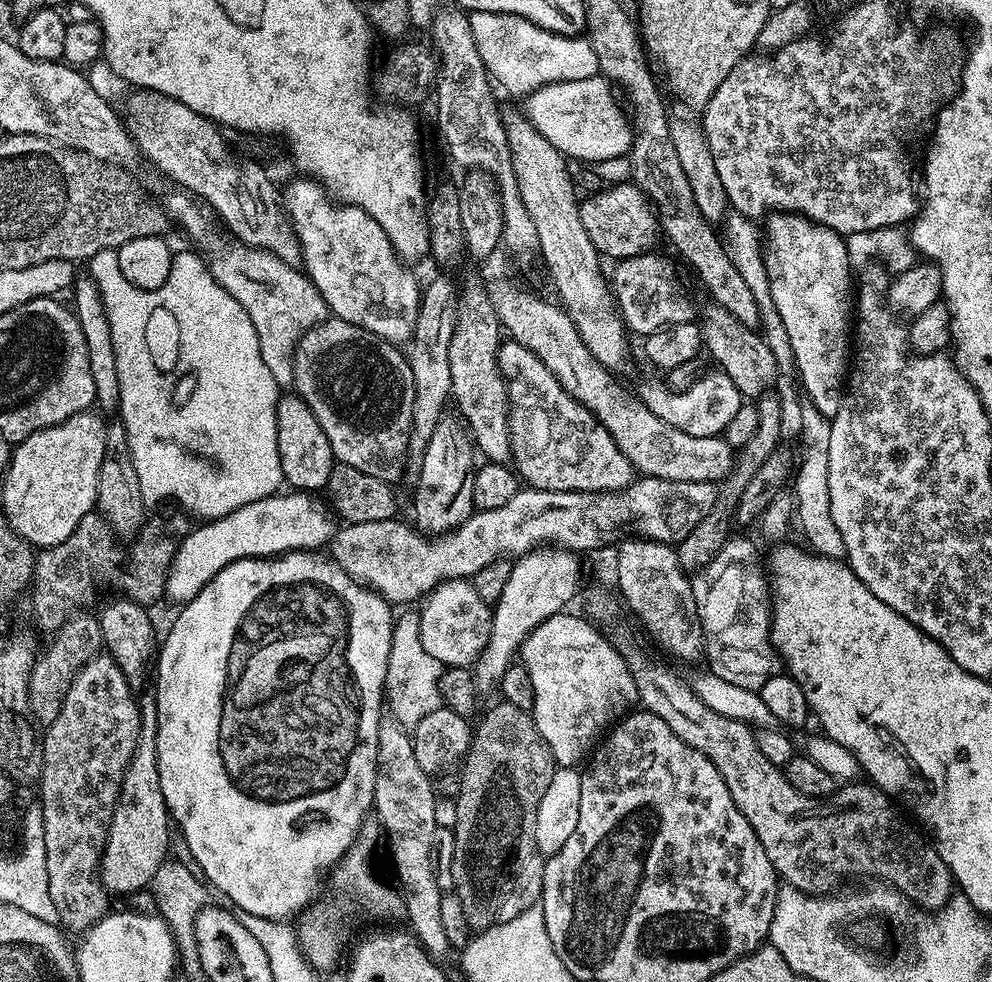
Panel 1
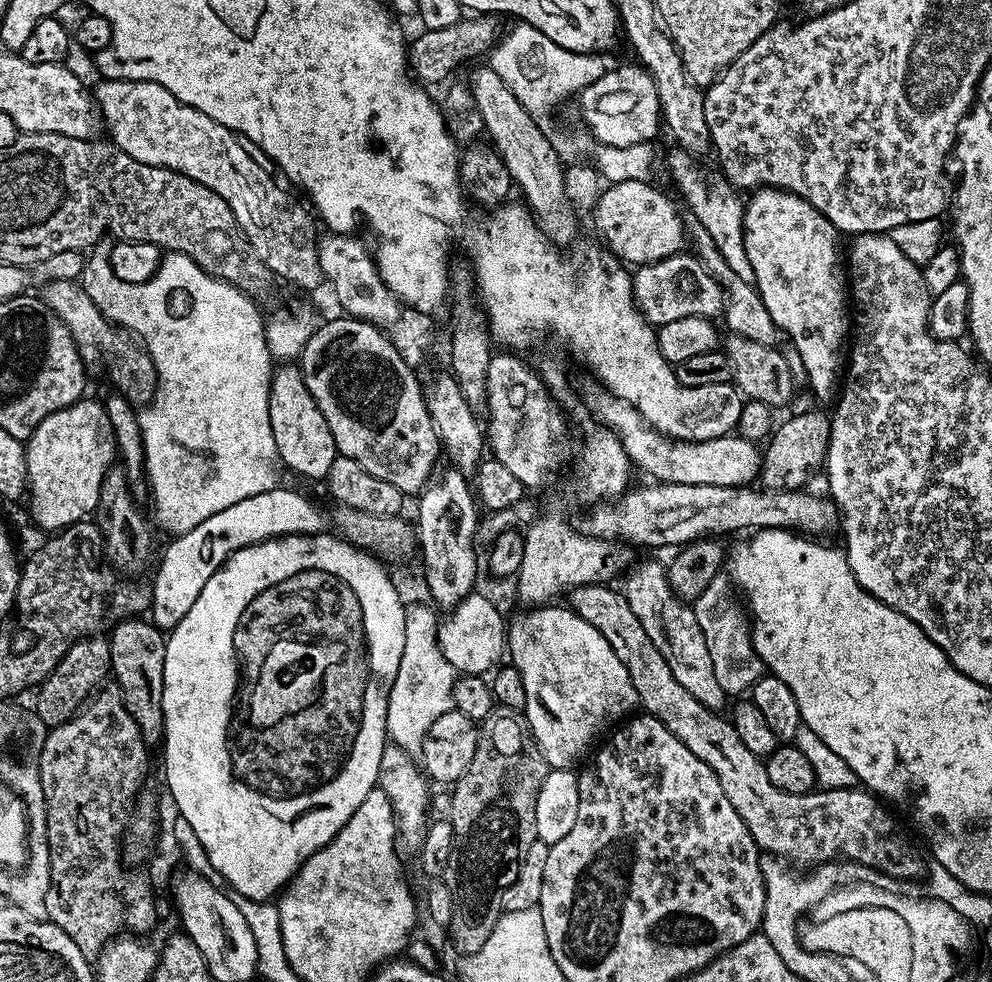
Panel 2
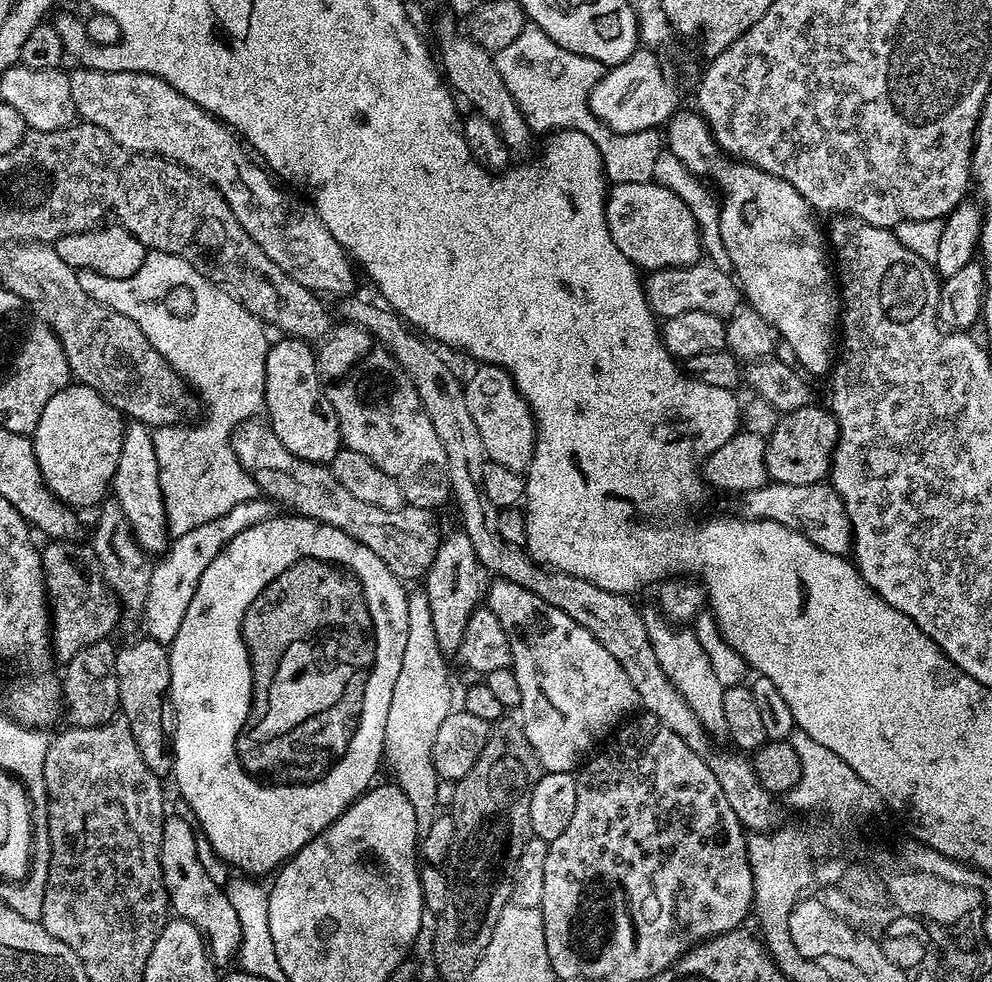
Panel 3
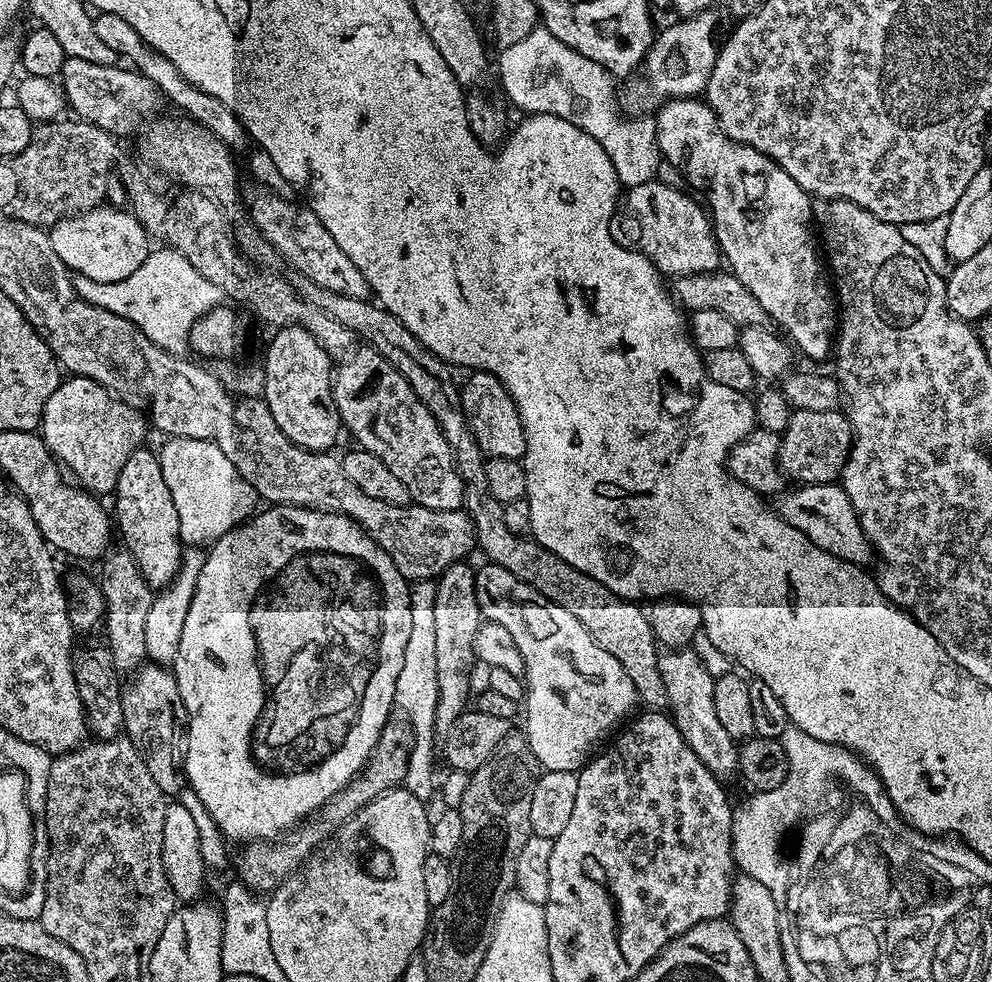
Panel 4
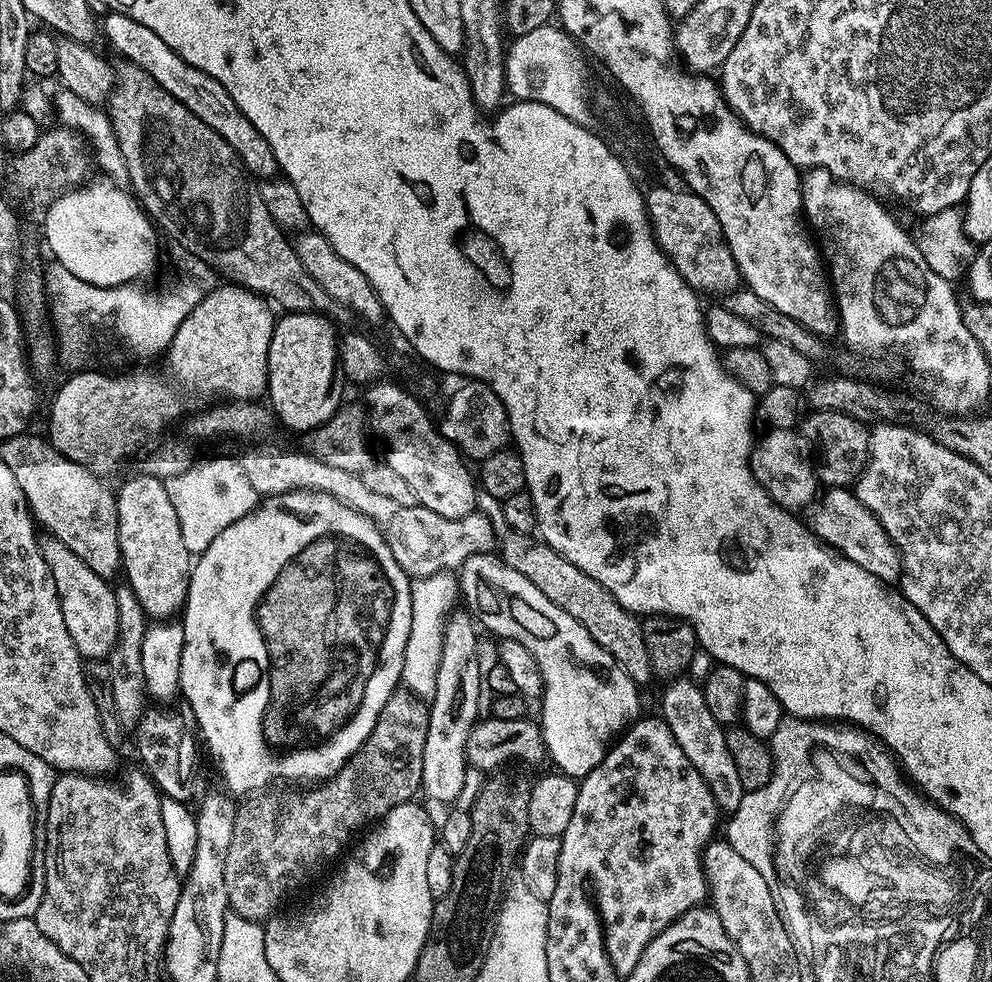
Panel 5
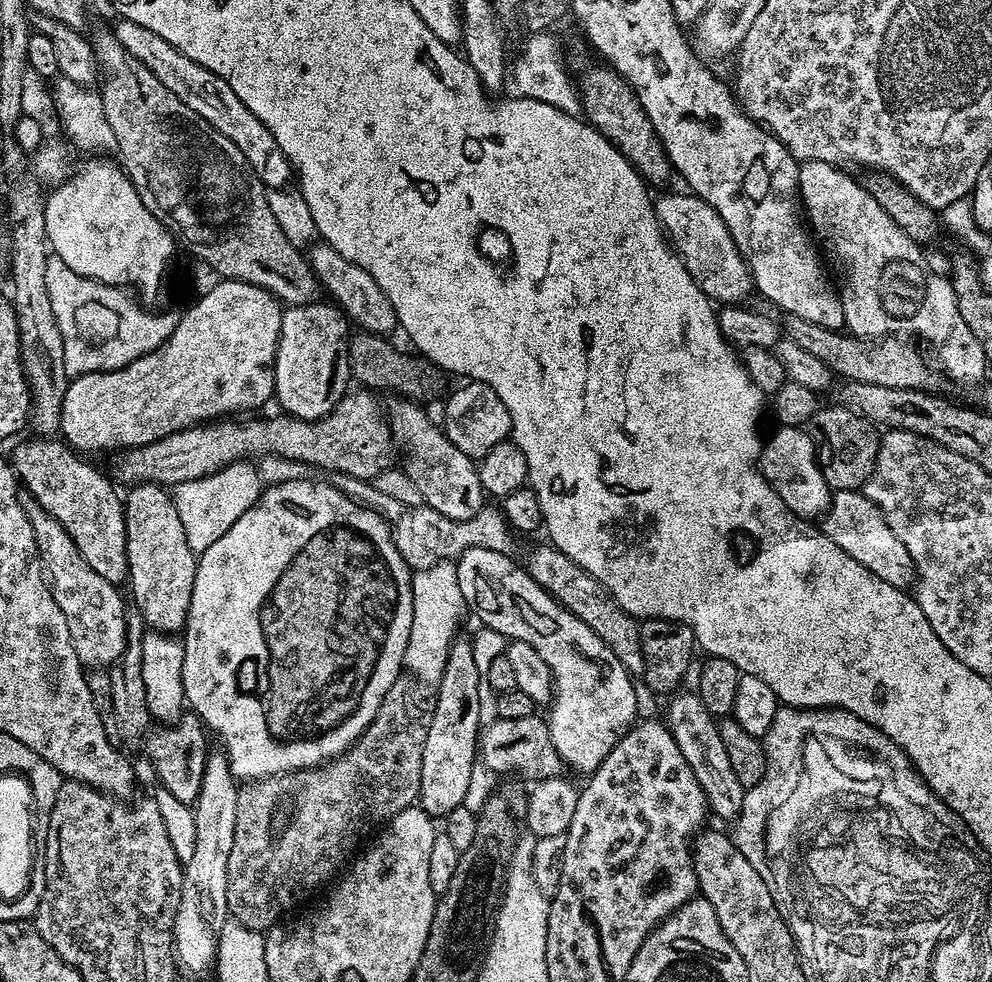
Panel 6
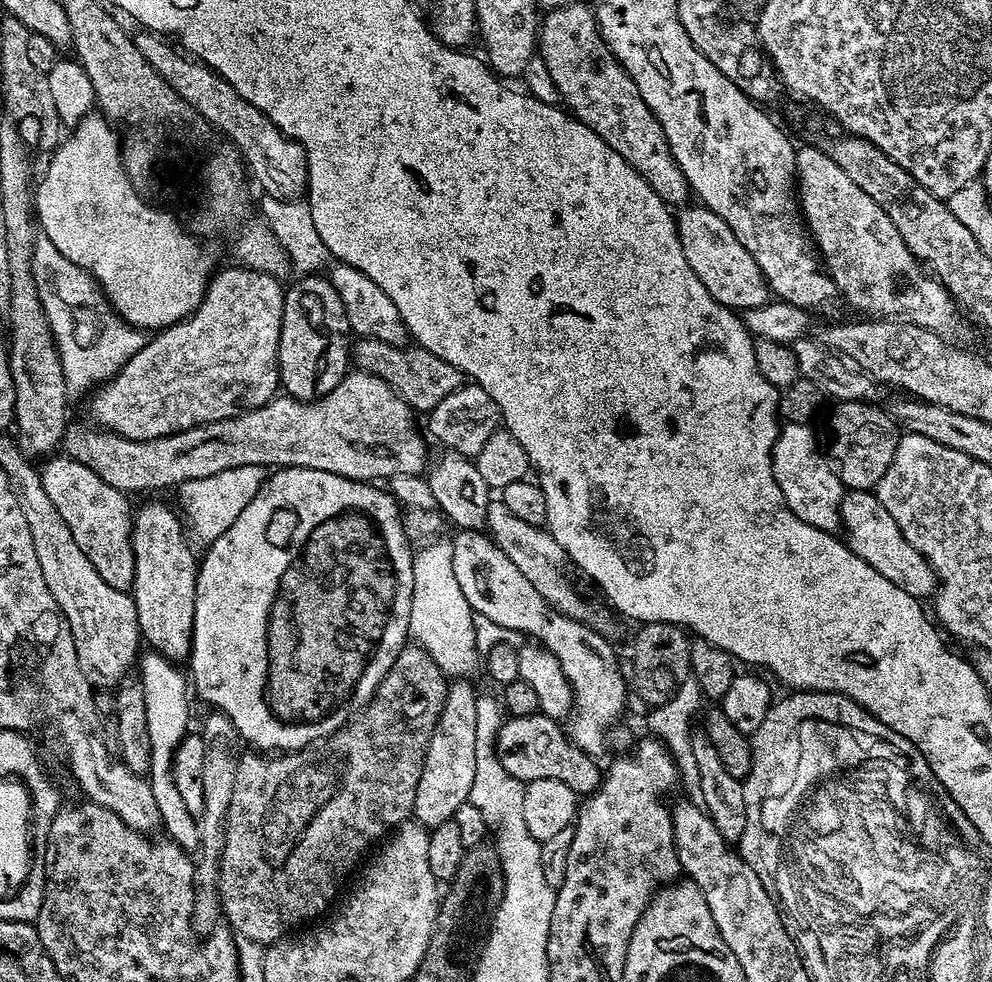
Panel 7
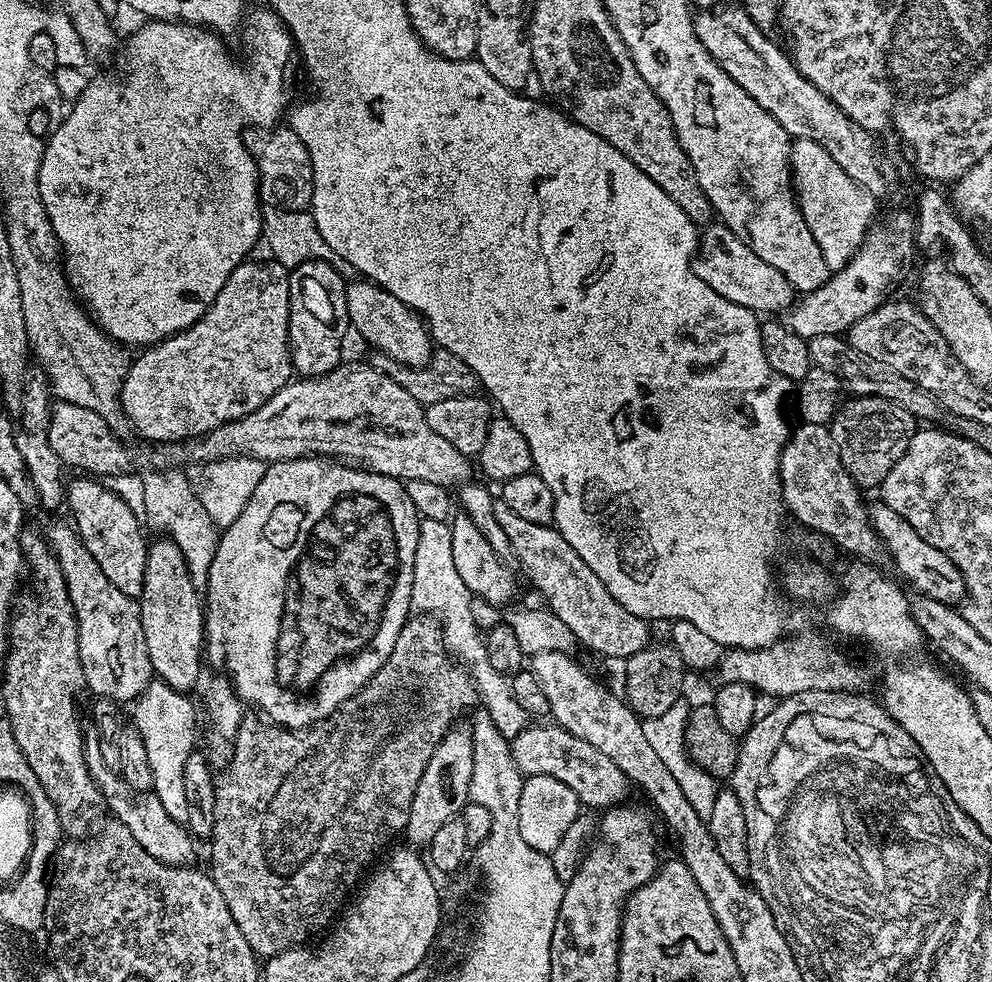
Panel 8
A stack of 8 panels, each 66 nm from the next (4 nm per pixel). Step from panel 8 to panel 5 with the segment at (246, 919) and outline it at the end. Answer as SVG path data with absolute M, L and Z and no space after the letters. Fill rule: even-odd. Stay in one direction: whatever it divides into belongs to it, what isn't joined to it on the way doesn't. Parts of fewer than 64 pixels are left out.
M397 690L393 692L390 699L386 702L386 706L382 706L382 714L378 714L378 722L374 726L374 730L370 730L370 734L366 738L366 742L362 745L354 755L348 759L348 763L332 777L331 780L321 783L313 792L302 797L296 805L293 806L290 801L275 800L272 796L266 796L262 800L260 798L252 798L249 804L240 804L236 810L236 821L234 822L234 834L230 838L230 850L226 850L226 890L228 891L228 906L231 911L246 919L257 922L267 921L268 917L277 911L276 908L280 904L280 900L287 898L287 892L294 889L298 884L302 883L311 872L316 871L327 860L332 860L336 855L339 857L345 851L344 843L348 839L351 841L365 826L371 825L373 822L379 821L394 806L409 803L413 799L415 792L421 791L420 783L422 782L422 750L426 750L426 730L428 729L428 704L423 699L413 696L407 690ZM292 820L292 832L288 832L288 828L284 823ZM364 824L364 825L363 825ZM361 827L361 828L360 828ZM360 828L360 829L359 829ZM357 831L357 832L356 832ZM356 832L356 833L355 833ZM353 835L353 836L352 836ZM352 836L352 837L351 837ZM344 848L344 849L343 849ZM341 851L341 852L340 852ZM340 852L340 853L339 853Z

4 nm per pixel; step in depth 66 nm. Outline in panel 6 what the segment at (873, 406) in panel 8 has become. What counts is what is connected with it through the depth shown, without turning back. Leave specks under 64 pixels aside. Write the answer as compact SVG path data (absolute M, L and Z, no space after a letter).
M839 406L831 407L817 407L806 425L808 437L816 448L816 461L820 463L829 488L838 492L863 489L876 465L881 433L877 425L860 413Z

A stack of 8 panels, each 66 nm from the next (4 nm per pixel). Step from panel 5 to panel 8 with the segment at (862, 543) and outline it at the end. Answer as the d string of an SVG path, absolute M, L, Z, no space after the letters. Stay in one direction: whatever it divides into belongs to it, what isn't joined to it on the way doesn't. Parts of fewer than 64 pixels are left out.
M883 502L869 503L867 509L868 522L872 525L872 531L879 536L887 559L889 561L892 559L892 564L896 567L897 572L895 575L905 585L908 583L913 588L911 590L913 593L929 596L949 606L959 605L959 600L965 599L964 575L958 570L958 566L954 566L954 562L950 562L950 558L946 554L942 554L942 550L930 546L930 542L923 540L914 530L914 526L910 526L910 522L906 522L906 518L902 518L902 514L898 514L898 510L890 510L890 506L886 506Z

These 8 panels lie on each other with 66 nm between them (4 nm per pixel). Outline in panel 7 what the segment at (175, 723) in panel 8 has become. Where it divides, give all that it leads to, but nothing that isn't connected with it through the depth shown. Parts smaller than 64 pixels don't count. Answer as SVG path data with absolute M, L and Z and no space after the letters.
M147 651L141 655L138 662L138 682L143 688L143 701L146 709L146 726L152 743L152 767L150 769L150 783L154 790L154 802L158 802L158 814L163 831L168 831L167 839L179 848L187 849L200 843L200 825L197 817L186 810L178 786L174 786L172 777L172 759L176 748L189 735L190 728L184 724L172 724L172 716L180 716L186 722L190 718L188 706L188 682L173 661L166 659L156 652Z

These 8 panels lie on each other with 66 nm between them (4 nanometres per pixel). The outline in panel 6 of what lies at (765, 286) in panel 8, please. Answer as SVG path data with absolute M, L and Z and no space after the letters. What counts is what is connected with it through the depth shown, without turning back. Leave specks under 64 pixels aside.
M668 192L665 196L655 197L656 218L664 228L667 243L709 300L720 306L747 301L744 299L754 292L752 272L738 250L726 222L722 222L718 210L714 210L714 206L707 204L703 198L684 192Z

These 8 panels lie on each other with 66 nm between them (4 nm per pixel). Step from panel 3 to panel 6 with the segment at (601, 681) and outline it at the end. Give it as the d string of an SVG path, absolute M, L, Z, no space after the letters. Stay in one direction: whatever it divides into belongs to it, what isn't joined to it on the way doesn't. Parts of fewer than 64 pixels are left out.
M472 548L466 550L455 561L458 574L458 586L462 590L465 605L488 628L493 628L500 636L508 636L509 641L527 642L534 646L538 654L542 654L542 662L550 668L552 675L552 702L546 719L550 738L564 759L565 765L576 772L591 774L597 766L610 754L610 750L621 738L628 733L628 729L637 723L636 716L636 688L633 677L618 662L618 658L608 648L586 622L582 622L574 614L570 614L558 601L550 595L534 578L530 578L527 567L512 561L509 553L498 553L495 550Z

